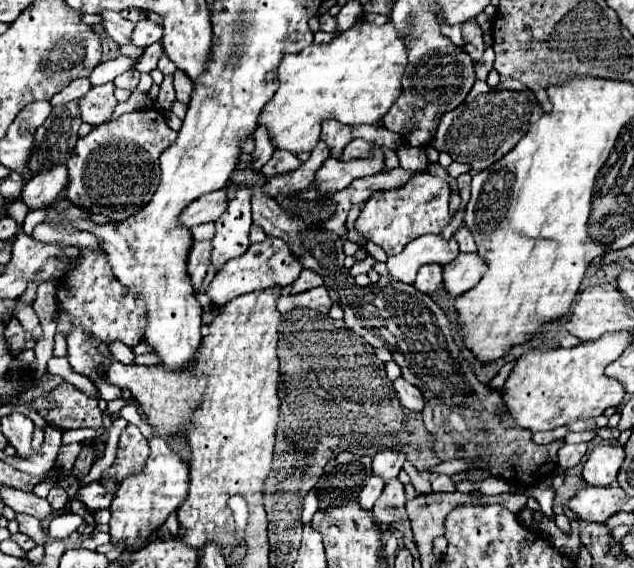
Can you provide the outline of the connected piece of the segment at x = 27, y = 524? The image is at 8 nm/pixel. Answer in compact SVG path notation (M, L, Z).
M16 515L18 523L20 523L20 531L26 533L28 537L34 539L34 543L38 545L44 545L48 541L48 533L44 531L42 523L36 519L36 517L30 517L30 515Z

